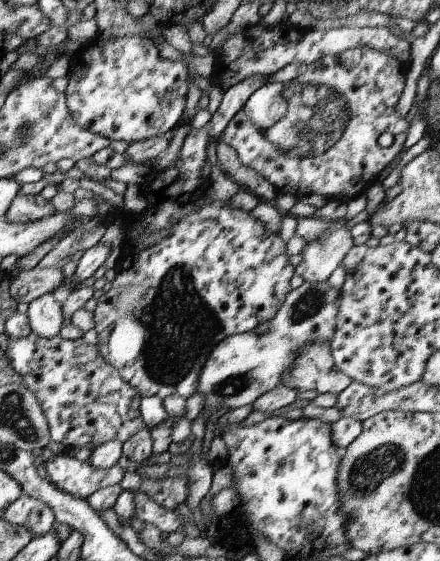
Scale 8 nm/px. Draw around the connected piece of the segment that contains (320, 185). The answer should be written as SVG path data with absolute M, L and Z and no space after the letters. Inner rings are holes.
M367 46L319 58L309 68L301 68L295 78L291 76L285 82L257 88L245 106L229 120L219 140L231 146L237 152L239 162L259 172L279 194L293 194L297 200L319 194L327 200L347 204L351 198L367 192L369 186L375 184L379 172L405 150L403 142L409 124L405 122L405 116L399 118L395 114L395 104L407 78L405 72L407 64L399 64L391 54ZM383 132L393 136L393 142L387 148L377 144L377 138Z

